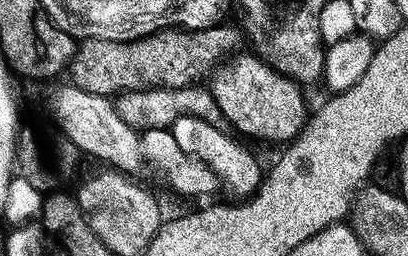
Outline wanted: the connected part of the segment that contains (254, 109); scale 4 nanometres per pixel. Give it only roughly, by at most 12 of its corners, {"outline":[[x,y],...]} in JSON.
{"outline":[[251,52],[210,78],[221,118],[256,141],[296,140],[305,90]]}

